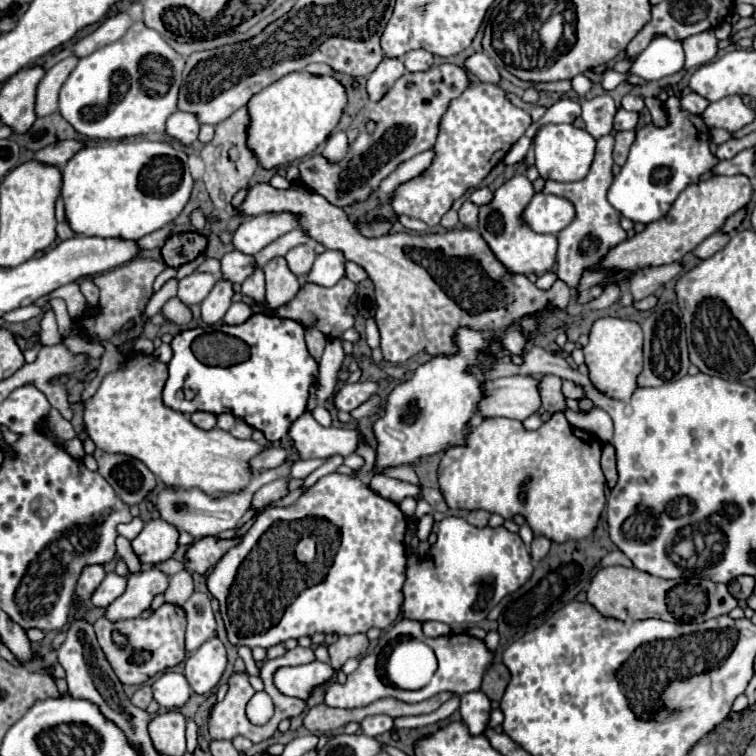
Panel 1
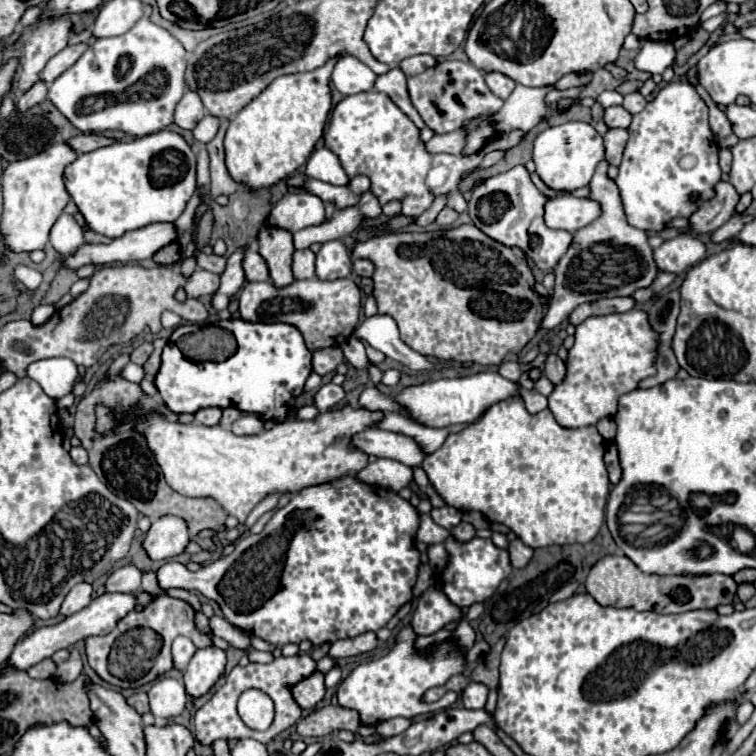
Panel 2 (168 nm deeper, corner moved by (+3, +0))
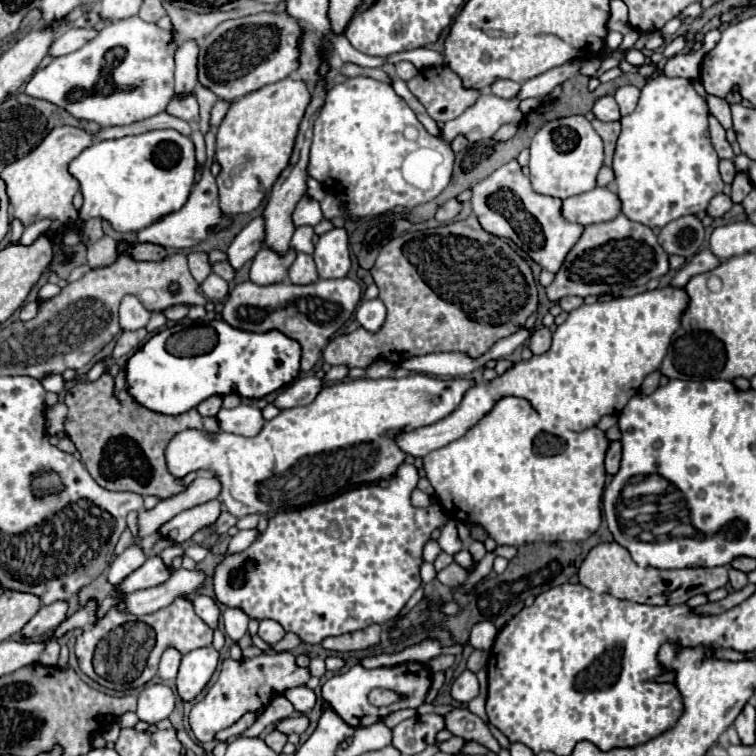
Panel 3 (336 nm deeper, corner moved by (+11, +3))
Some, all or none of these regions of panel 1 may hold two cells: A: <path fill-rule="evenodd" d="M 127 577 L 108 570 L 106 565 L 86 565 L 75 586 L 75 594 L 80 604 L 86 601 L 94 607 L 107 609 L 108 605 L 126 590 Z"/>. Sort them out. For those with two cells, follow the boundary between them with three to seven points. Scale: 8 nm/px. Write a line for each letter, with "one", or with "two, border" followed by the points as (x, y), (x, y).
A: two, border (108, 570), (91, 593), (89, 601)

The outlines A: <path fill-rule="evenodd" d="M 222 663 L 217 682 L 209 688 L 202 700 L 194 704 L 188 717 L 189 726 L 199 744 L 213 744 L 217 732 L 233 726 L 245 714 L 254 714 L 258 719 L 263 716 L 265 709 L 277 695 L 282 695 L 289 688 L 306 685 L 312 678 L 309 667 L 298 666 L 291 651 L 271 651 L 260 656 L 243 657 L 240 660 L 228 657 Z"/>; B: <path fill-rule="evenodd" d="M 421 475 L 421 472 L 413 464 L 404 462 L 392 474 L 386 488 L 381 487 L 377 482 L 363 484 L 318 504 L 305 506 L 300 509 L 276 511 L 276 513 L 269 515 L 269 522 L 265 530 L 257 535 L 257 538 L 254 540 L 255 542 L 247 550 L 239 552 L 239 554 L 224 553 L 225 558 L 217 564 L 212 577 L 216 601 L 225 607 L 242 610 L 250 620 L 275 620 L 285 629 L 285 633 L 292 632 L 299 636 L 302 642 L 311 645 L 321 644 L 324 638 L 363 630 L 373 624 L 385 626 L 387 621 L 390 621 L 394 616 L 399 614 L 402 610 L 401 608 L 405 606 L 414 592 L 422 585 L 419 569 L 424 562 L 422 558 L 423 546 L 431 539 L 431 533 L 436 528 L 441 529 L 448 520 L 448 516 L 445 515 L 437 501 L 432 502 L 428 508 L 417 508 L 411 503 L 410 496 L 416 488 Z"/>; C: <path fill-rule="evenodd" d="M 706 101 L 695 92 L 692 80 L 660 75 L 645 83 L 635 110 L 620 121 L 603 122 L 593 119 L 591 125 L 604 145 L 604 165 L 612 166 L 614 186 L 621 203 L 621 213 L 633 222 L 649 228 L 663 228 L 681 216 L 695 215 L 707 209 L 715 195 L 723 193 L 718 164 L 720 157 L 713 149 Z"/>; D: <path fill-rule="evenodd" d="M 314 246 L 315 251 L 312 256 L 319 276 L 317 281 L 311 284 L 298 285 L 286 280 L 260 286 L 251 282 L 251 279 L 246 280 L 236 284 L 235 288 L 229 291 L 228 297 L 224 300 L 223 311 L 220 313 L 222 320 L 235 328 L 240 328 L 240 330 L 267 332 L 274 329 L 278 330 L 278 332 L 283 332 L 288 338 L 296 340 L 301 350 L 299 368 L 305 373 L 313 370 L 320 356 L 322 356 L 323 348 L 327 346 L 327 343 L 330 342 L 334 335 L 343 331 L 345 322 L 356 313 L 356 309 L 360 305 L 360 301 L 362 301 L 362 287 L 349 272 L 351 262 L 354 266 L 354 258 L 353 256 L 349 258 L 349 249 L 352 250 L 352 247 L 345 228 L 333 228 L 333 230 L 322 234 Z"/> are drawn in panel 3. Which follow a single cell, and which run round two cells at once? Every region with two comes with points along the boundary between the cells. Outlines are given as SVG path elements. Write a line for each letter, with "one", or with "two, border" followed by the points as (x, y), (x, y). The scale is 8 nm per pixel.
A: one
B: one
C: two, border (620, 121), (620, 129), (612, 155), (612, 165)
D: two, border (349, 275), (334, 278), (319, 279)

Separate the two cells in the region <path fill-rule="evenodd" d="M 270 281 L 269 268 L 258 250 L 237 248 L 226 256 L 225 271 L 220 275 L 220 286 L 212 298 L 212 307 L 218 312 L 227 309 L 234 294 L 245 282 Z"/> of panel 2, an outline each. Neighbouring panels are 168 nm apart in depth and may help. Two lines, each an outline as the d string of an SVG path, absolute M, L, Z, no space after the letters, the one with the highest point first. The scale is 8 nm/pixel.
M237 248L232 255L226 256L225 271L220 275L220 286L212 298L212 307L218 312L227 309L234 294L238 294L246 277L242 264L246 248Z
M248 248L246 250L242 267L244 269L246 282L270 281L267 263L265 259L259 255L257 249Z

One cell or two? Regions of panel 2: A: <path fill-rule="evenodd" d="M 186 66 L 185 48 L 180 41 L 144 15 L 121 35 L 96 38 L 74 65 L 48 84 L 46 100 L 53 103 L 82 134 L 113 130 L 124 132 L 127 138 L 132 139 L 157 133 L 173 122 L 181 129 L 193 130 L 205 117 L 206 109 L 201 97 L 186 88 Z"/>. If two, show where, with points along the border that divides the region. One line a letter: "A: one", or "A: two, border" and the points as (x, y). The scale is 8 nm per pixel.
A: two, border (187, 89), (175, 105), (173, 111), (174, 121)

